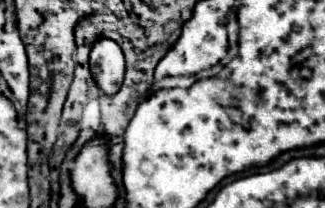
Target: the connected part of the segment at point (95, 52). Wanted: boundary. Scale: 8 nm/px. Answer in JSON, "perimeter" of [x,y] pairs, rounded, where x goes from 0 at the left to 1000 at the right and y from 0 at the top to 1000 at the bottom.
{"perimeter":[[[302,183],[277,250],[283,356],[326,452],[369,433],[382,385],[382,260],[375,231],[338,183]]]}

